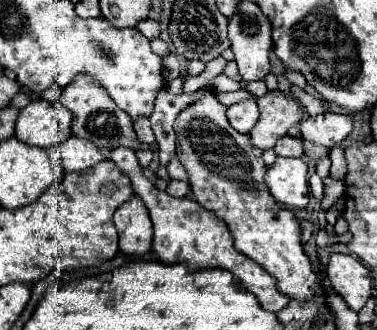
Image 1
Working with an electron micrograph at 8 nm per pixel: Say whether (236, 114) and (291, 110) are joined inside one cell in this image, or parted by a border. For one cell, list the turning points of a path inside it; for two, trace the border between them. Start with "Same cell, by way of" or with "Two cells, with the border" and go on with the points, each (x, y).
Two cells, with the border (249, 134), (256, 127), (257, 121), (260, 117), (256, 101)

